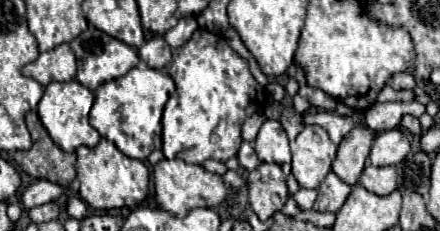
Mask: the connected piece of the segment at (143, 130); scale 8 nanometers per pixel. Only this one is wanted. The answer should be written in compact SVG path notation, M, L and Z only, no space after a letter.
M140 64L128 74L98 86L96 100L90 110L90 124L100 132L102 138L114 142L126 156L146 160L154 150L162 148L160 118L164 104L174 90L174 80L166 72Z

